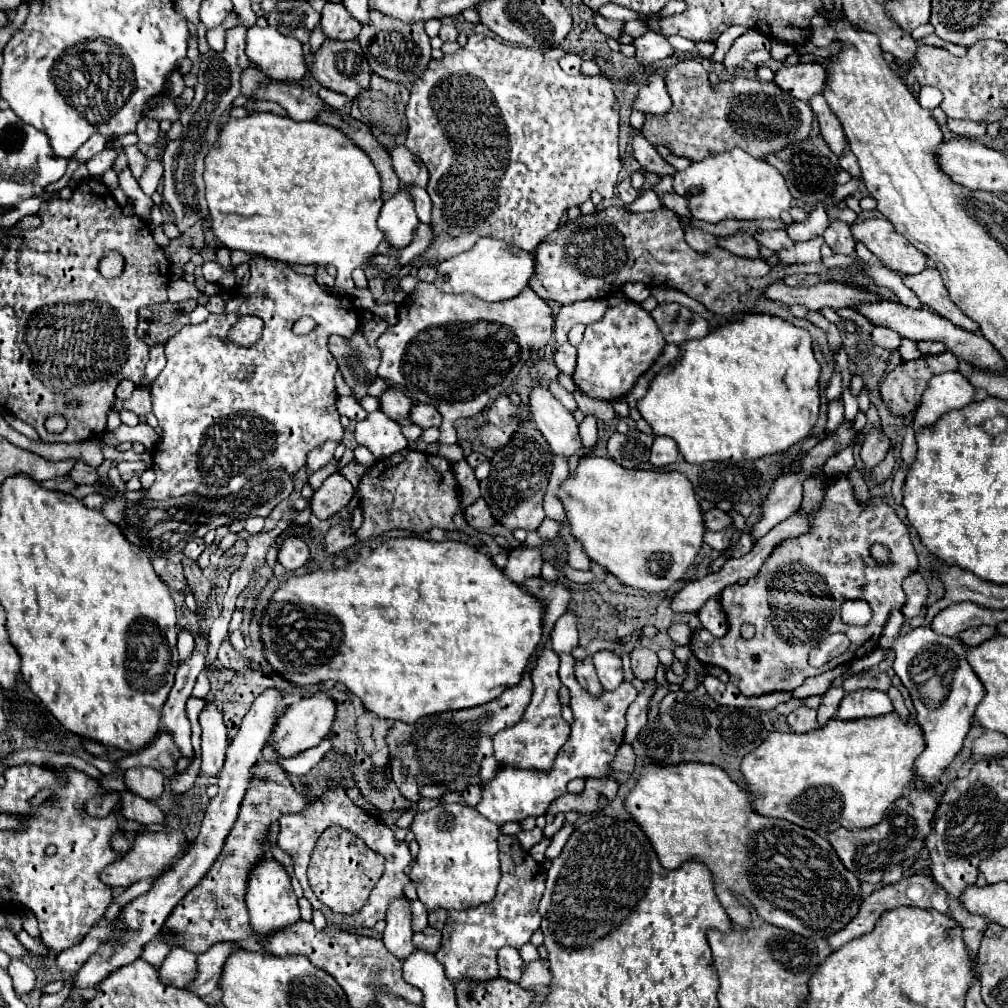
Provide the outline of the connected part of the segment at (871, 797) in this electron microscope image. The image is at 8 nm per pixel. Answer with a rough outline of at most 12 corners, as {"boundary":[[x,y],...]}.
{"boundary":[[898,713],[770,733],[740,771],[758,815],[866,829],[912,785]]}

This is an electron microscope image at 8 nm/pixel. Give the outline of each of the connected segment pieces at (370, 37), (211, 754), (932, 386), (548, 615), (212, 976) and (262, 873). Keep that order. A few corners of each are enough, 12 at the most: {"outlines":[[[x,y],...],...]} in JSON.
{"outlines":[[[370,9],[358,43],[370,69],[408,85],[428,65],[424,23]],[[214,703],[200,711],[202,773],[218,777],[228,731]],[[958,373],[931,378],[914,429],[968,405],[976,389]],[[542,577],[524,583],[526,593],[544,605],[540,651],[556,619],[566,613],[570,591]],[[232,943],[198,955],[196,977],[184,989],[204,999],[218,987]],[[252,865],[246,901],[258,937],[300,919],[286,869]]]}

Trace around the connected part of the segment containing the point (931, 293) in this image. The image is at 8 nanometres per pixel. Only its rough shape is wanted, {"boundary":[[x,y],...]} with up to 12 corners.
{"boundary":[[940,271],[904,275],[930,311],[964,331],[978,327],[948,299]]}

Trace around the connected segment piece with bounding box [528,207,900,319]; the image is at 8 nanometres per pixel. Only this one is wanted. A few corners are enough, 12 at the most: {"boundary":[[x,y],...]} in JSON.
{"boundary":[[664,207],[570,219],[528,281],[560,305],[626,281],[678,289],[732,319],[790,273],[900,303],[864,273],[708,255]]}

